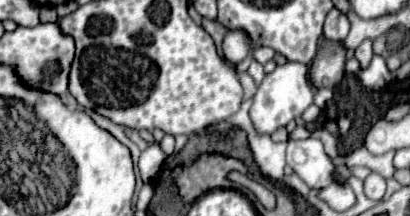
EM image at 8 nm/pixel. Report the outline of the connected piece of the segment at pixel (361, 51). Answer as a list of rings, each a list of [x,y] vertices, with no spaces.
[[[364,40],[364,42],[356,48],[356,58],[360,60],[362,66],[368,66],[368,62],[370,62],[372,56],[374,56],[374,52],[372,52],[372,40]]]

